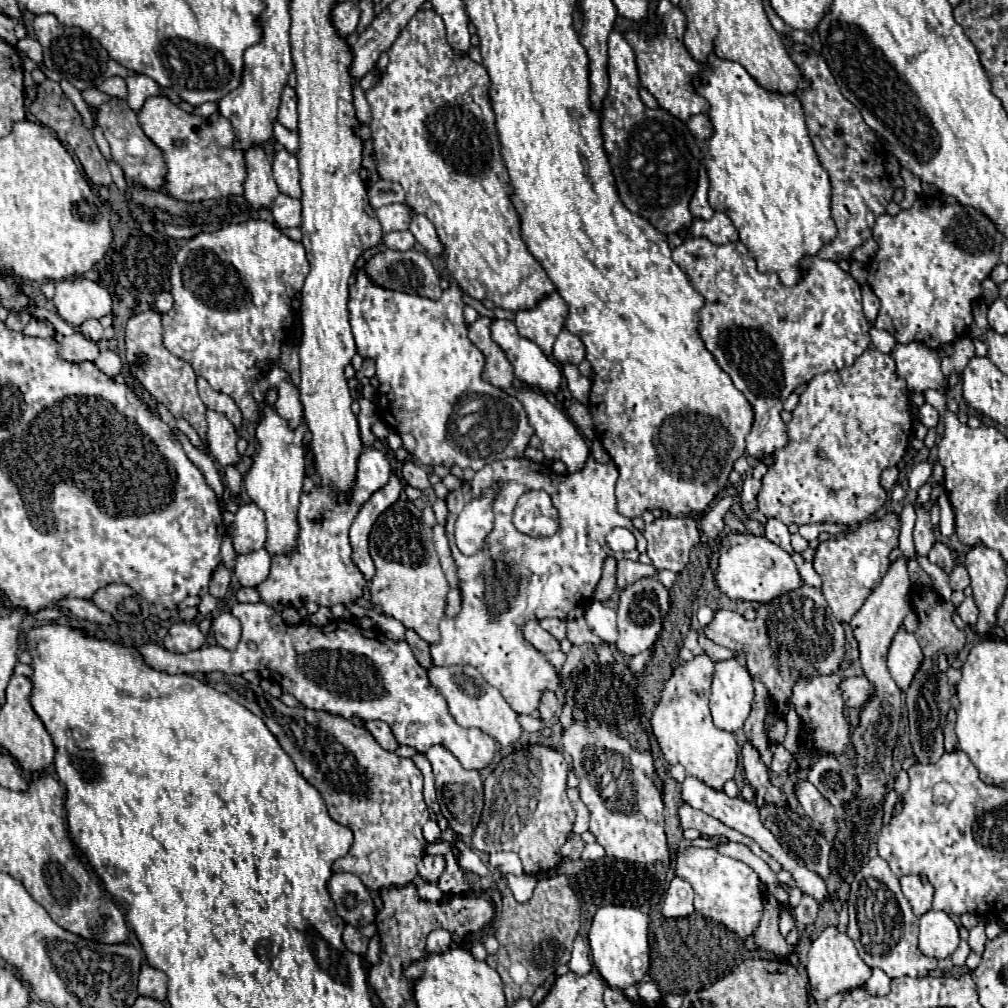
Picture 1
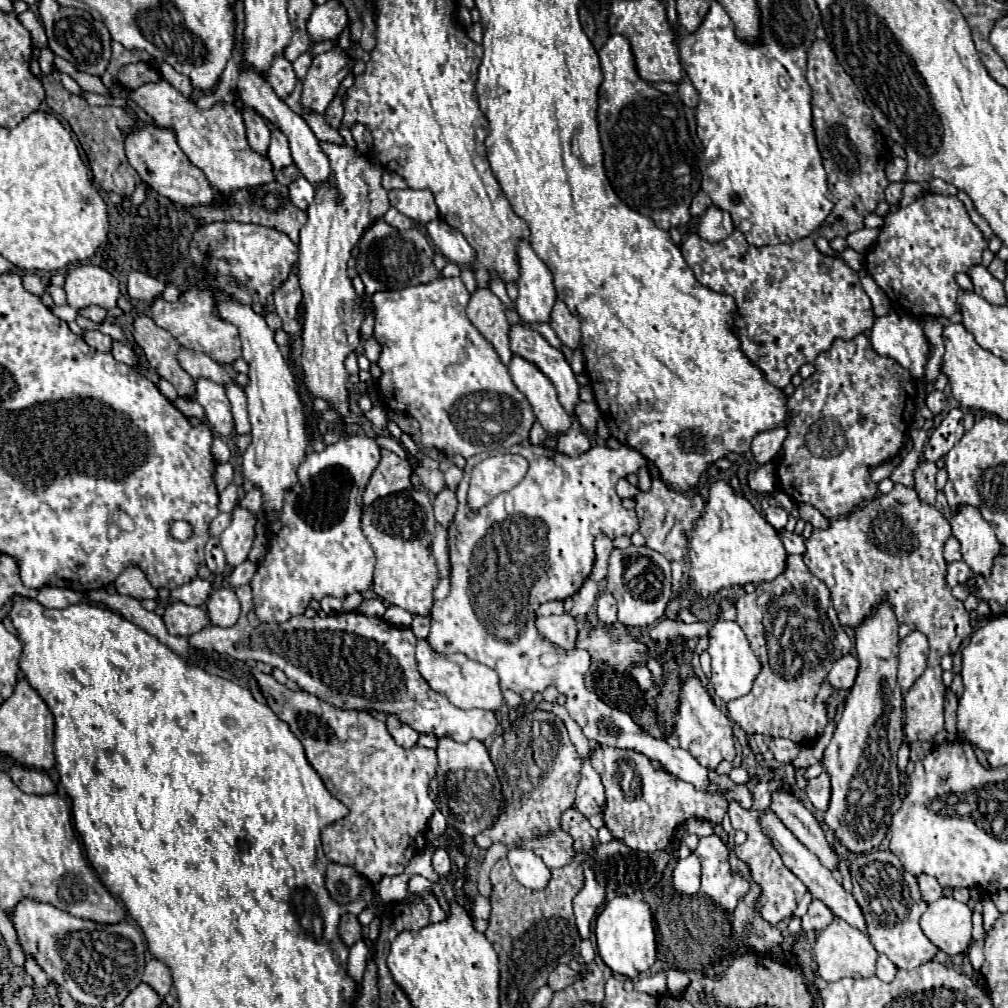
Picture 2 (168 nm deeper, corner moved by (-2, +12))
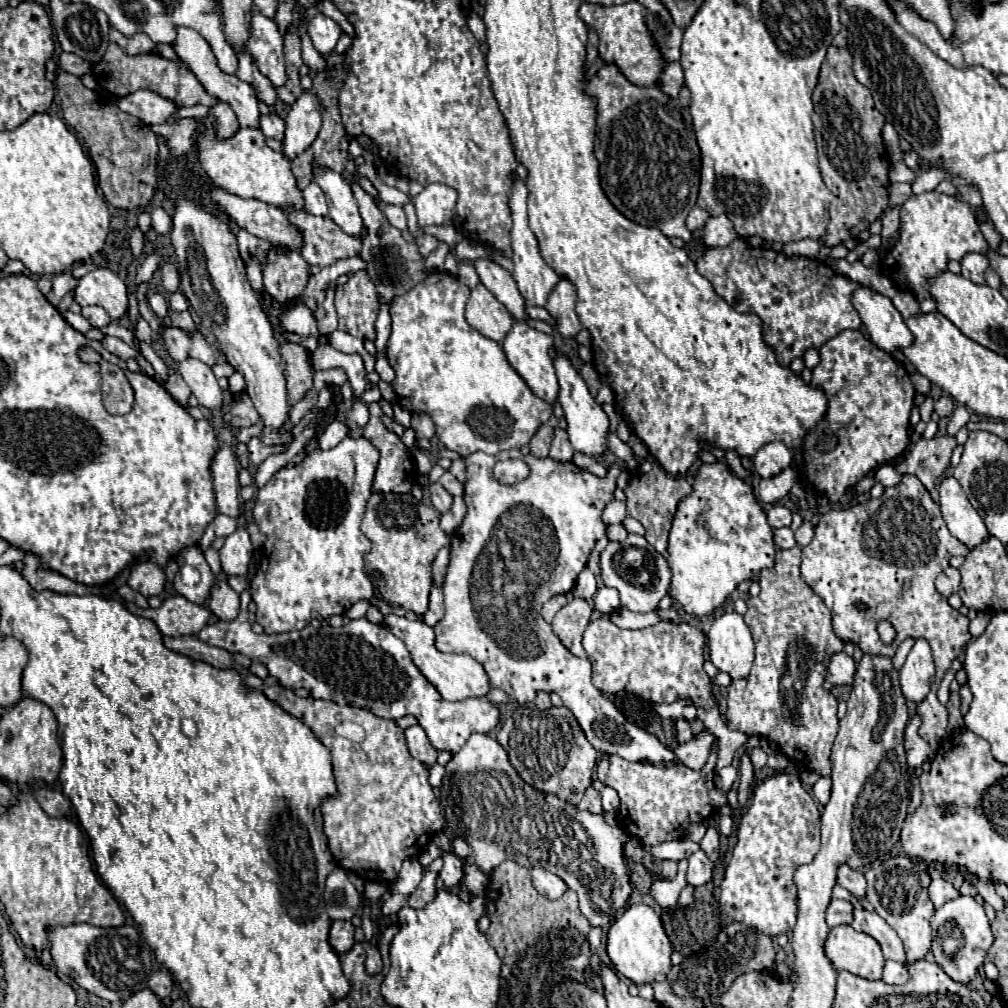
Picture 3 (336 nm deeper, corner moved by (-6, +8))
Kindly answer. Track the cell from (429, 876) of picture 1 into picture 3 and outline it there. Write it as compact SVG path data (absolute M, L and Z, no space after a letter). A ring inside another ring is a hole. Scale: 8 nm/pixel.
M450 852L450 854L444 856L444 866L442 866L442 870L438 872L438 876L442 878L442 882L444 882L446 888L454 888L454 886L460 884L462 876L464 876L462 866L464 866L464 862L462 862L456 854Z

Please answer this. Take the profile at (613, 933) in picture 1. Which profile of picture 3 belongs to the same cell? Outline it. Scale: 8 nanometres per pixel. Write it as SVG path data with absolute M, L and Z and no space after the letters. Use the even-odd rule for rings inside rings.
M632 904L622 916L614 920L614 924L608 930L606 950L614 964L614 970L638 986L646 982L654 982L654 980L658 982L664 980L672 968L670 940L662 928L660 916L648 904Z

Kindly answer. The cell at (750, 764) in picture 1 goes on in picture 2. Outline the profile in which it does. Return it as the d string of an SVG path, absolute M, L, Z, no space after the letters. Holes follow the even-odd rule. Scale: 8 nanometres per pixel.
M776 792L772 798L772 810L782 820L782 824L808 848L812 850L818 860L828 868L838 868L838 854L830 848L830 844L824 838L820 822L804 808L796 796L786 792Z

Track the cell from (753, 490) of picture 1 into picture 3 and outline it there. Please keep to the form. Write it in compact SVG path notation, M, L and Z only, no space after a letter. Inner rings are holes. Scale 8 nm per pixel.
M786 468L772 478L762 478L760 480L760 490L758 490L760 500L768 502L768 504L774 504L774 502L782 500L790 492L794 482L796 482L796 472L792 468Z

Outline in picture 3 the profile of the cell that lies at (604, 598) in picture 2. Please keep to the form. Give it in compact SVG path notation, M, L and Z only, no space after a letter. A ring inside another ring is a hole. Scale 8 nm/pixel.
M602 586L596 596L594 596L594 608L602 614L612 614L614 610L620 608L620 598L618 598L618 592L614 588L608 588L608 586Z

